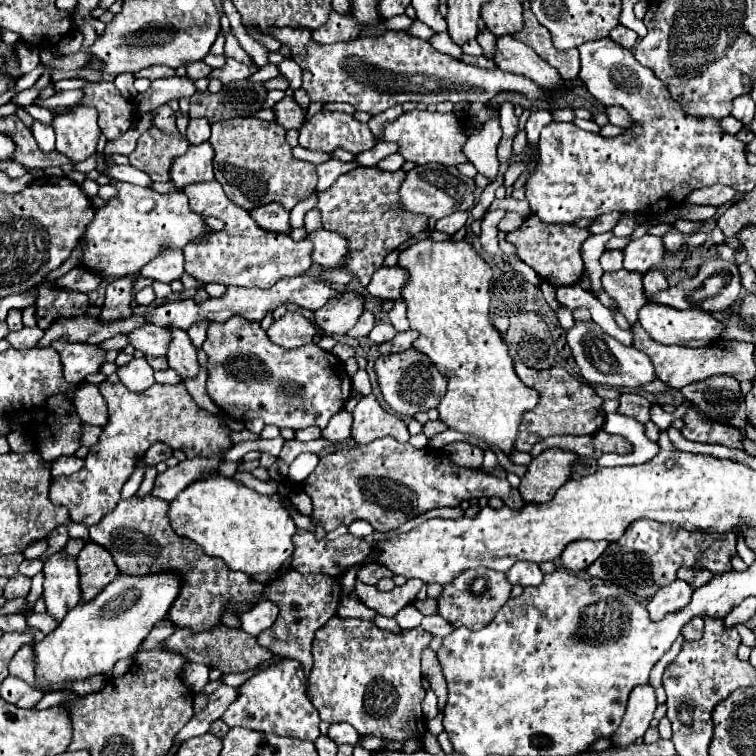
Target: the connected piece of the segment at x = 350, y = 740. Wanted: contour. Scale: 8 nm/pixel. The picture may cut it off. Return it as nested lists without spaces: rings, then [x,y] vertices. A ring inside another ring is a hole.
[[[331,724],[329,726],[329,734],[327,734],[337,746],[341,744],[351,744],[355,746],[359,742],[359,734],[349,726],[349,724]]]

